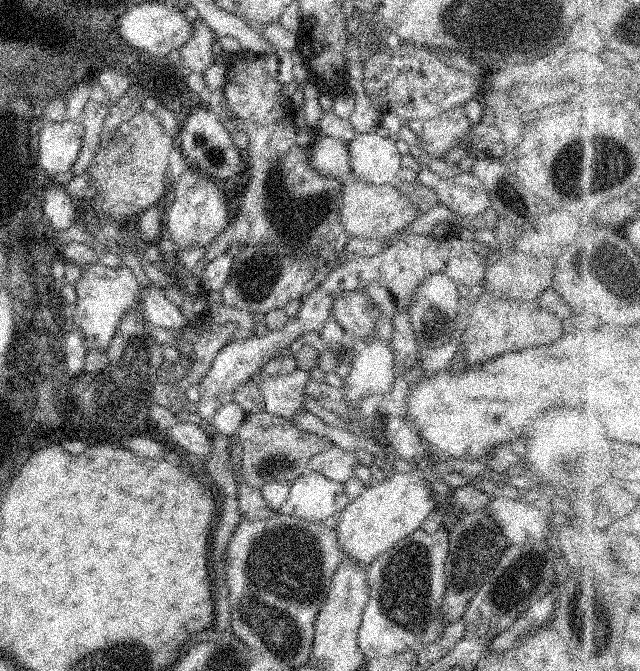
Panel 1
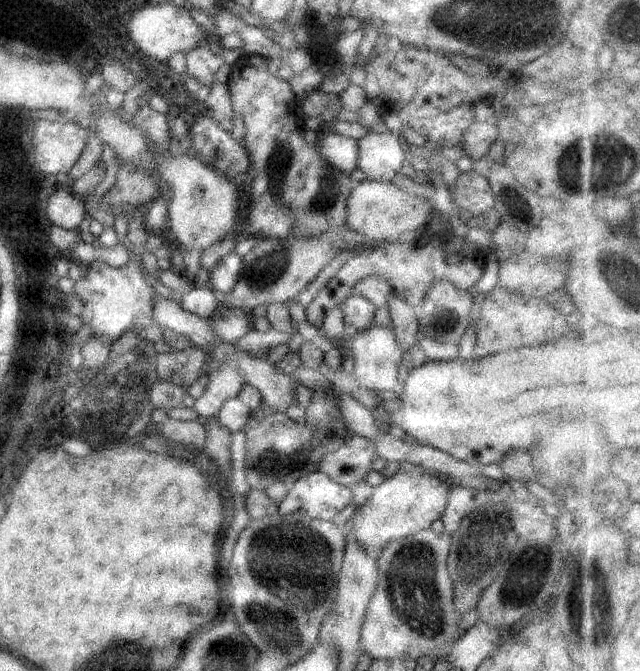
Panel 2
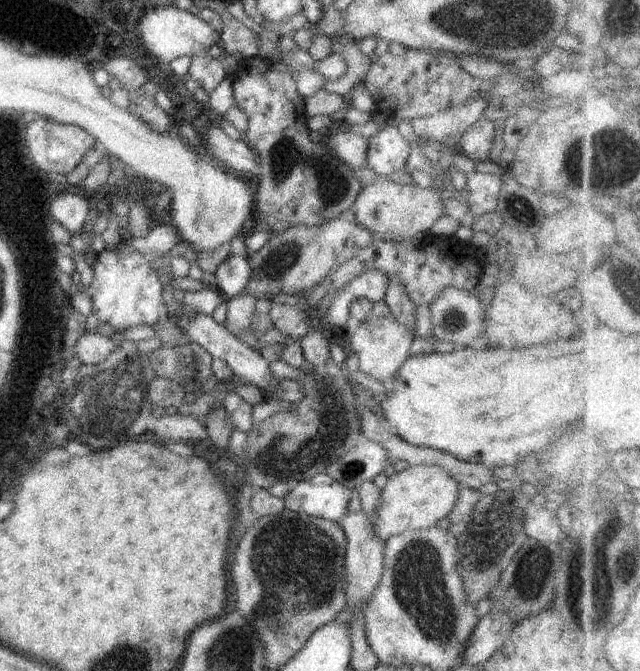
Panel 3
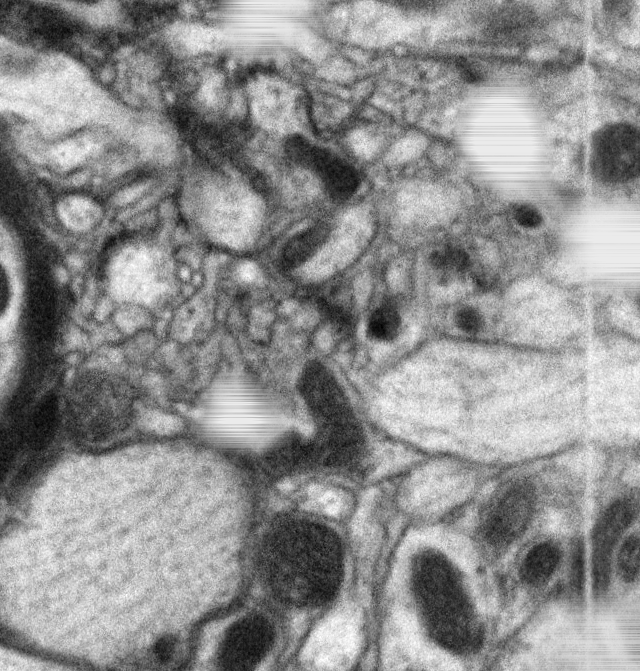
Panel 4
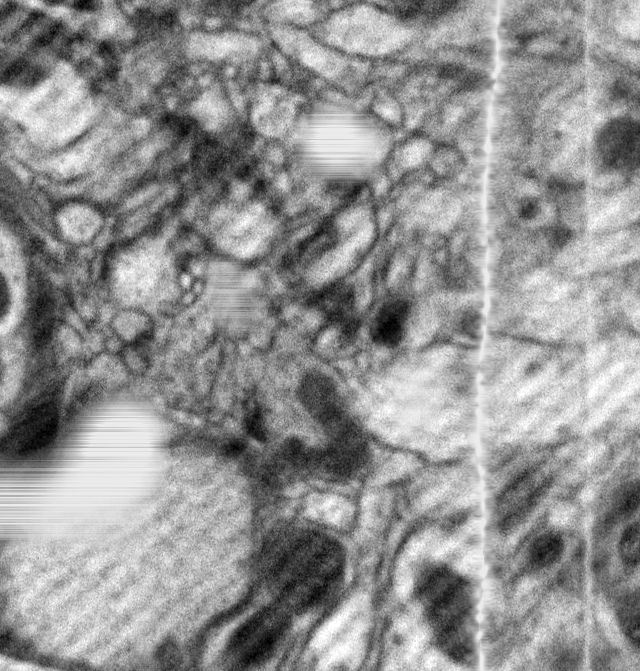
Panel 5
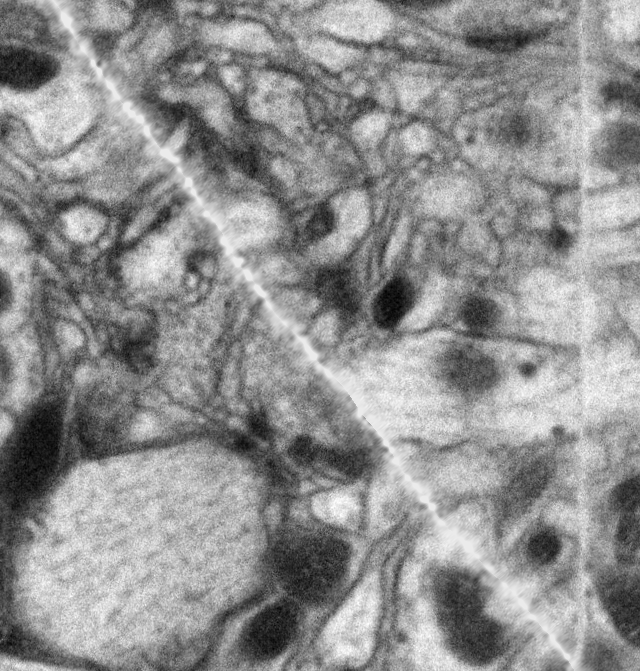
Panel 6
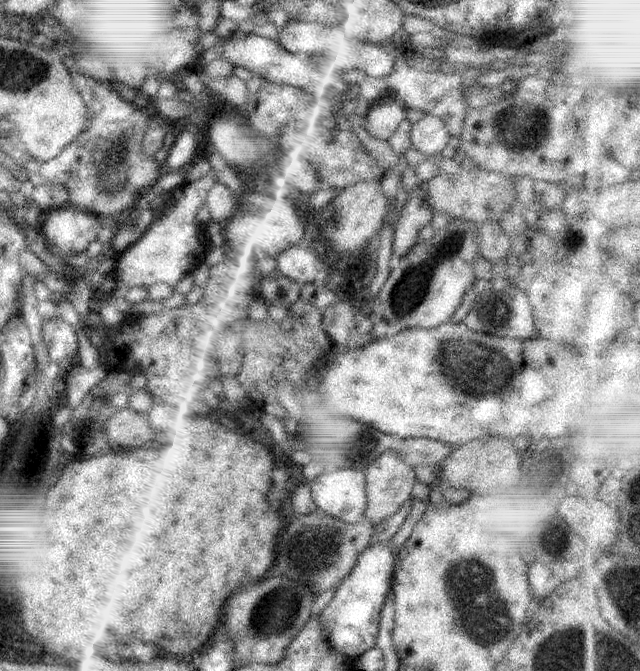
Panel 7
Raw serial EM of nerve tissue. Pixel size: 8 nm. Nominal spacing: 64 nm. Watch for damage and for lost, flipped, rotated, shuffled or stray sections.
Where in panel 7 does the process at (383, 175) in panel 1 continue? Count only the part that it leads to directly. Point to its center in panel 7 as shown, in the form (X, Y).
(429, 135)

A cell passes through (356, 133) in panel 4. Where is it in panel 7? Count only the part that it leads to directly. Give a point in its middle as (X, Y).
(382, 122)

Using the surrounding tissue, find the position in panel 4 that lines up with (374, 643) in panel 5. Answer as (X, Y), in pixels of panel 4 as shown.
(374, 636)

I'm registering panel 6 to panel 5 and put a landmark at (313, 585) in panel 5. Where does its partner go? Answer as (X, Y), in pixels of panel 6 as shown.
(318, 584)

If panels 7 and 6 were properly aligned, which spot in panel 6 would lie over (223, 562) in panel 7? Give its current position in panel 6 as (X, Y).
(225, 576)

